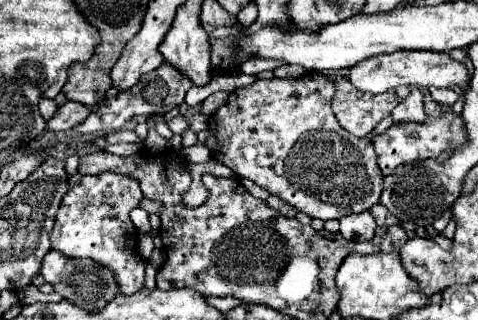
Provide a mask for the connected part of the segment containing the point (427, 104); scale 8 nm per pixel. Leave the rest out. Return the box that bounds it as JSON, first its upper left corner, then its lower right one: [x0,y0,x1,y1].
[420,87,443,119]

